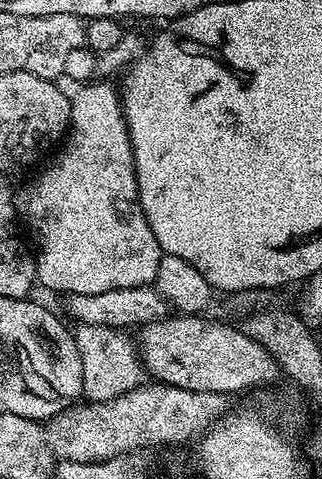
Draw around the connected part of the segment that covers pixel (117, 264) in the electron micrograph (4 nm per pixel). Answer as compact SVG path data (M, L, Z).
M90 82L77 89L78 93L73 93L70 101L70 126L68 135L61 145L62 153L35 178L31 184L21 185L16 196L16 212L28 227L34 231L34 236L38 239L36 247L36 263L38 265L37 283L46 288L51 288L54 292L62 292L66 296L72 294L104 294L104 290L124 290L125 288L145 288L153 285L156 278L156 270L160 266L163 258L161 246L156 242L156 236L152 234L152 228L142 213L142 207L138 201L138 183L134 173L134 155L130 145L130 135L126 129L126 120L122 117L122 102L120 92L117 87L110 84L98 84Z

